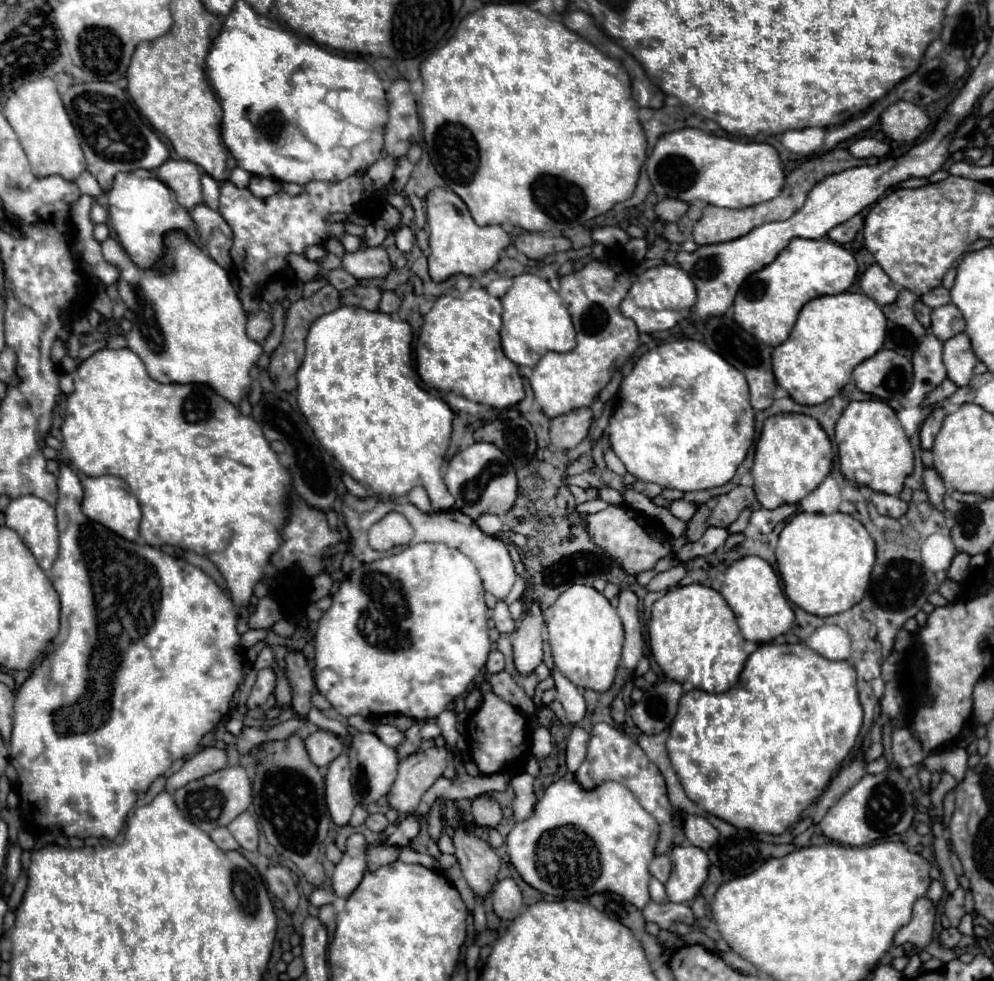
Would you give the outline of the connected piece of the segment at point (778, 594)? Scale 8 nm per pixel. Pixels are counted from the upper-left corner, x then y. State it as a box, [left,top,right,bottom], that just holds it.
[721,555,795,643]

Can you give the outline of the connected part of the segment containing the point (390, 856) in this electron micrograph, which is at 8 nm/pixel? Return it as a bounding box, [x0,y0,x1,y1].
[367,843,403,871]

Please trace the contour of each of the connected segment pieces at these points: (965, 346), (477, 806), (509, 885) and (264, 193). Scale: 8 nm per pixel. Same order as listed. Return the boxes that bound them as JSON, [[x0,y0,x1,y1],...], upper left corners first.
[[943,333,977,387],[471,795,503,827],[491,879,523,921],[249,175,281,197]]

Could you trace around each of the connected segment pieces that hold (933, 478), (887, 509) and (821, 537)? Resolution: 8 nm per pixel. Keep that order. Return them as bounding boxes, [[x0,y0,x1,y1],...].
[[923,469,945,511],[873,493,909,517],[775,513,875,617]]

